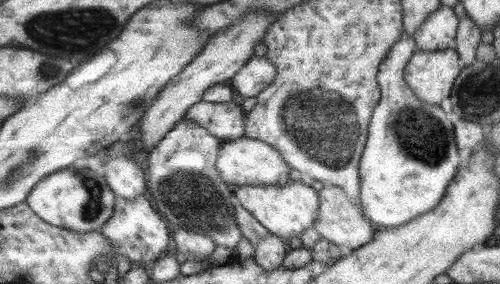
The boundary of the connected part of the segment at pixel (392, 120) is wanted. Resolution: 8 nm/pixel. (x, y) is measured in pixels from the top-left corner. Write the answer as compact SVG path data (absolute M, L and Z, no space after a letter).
M402 30L402 36L390 49L389 56L382 64L380 84L384 86L384 100L380 102L378 110L374 112L371 125L371 134L366 152L362 160L362 200L366 216L380 226L400 226L410 222L412 218L420 217L436 209L445 198L446 190L459 168L459 157L456 141L455 126L448 120L446 112L440 106L427 104L417 98L414 89L406 82L405 69L413 54L417 51L417 42L406 30Z

